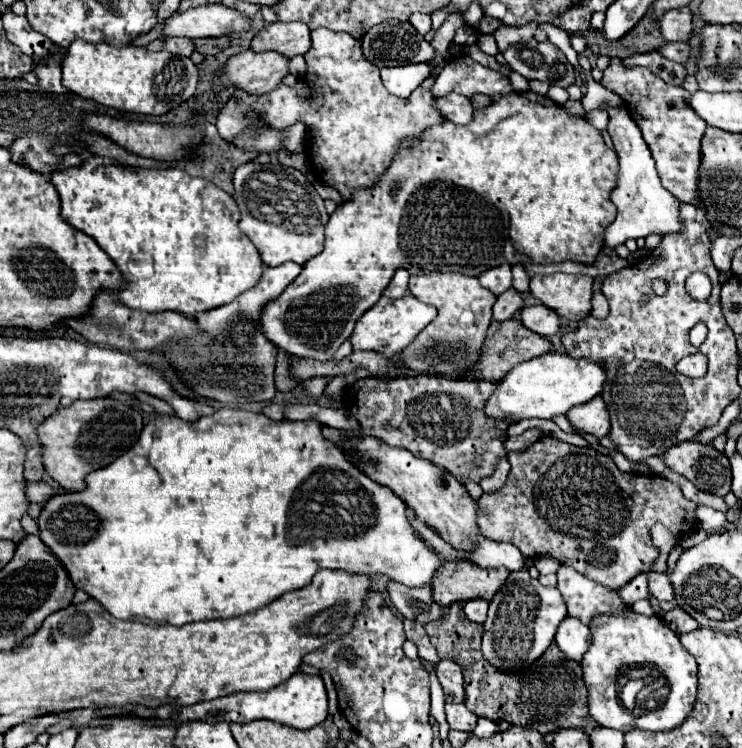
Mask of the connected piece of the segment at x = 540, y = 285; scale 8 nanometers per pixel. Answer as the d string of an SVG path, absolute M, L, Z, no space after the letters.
M584 274L532 276L530 294L566 320L582 320L592 310L592 278Z

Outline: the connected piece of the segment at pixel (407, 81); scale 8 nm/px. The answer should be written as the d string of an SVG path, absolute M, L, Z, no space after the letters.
M406 64L398 68L382 68L382 82L386 90L398 98L406 98L416 90L424 78L430 76L428 64Z

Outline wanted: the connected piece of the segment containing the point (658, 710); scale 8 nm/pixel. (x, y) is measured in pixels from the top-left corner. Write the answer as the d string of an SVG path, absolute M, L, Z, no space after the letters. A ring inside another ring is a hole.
M626 612L624 616L602 614L596 616L590 624L592 630L592 646L582 658L584 682L588 688L588 708L590 716L606 728L616 728L628 732L630 728L664 732L680 726L686 716L692 712L692 704L696 700L696 662L692 654L682 648L676 632L664 624L660 616L642 616L636 612ZM630 666L658 666L658 672L664 676L664 698L652 698L654 706L644 710L644 700L638 708L628 710L620 704L616 690L616 676L620 668Z

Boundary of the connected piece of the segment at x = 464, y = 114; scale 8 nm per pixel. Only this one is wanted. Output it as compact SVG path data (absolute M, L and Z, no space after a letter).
M456 92L436 98L434 106L440 108L440 112L444 112L446 120L450 120L454 124L470 124L474 118L474 106L472 106L470 98L460 96Z

